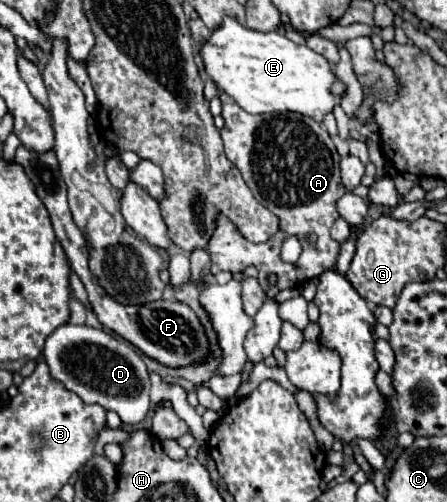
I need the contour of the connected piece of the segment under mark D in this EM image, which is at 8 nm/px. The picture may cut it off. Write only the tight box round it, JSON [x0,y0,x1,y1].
[43,324,151,426]

